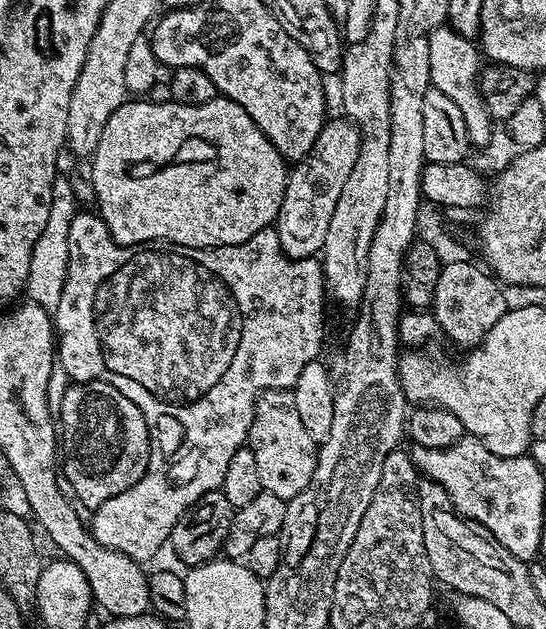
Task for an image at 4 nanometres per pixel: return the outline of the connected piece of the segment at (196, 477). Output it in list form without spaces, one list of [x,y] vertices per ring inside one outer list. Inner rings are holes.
[[[75,211],[74,217],[72,218],[72,226],[68,229],[68,270],[66,271],[66,277],[64,278],[64,290],[60,294],[60,306],[56,306],[56,310],[52,313],[54,331],[56,333],[56,360],[60,365],[61,371],[63,368],[63,370],[71,376],[69,379],[79,384],[87,384],[90,380],[103,380],[105,384],[111,384],[112,386],[126,386],[126,384],[130,384],[130,382],[124,382],[124,380],[132,380],[132,382],[136,382],[144,392],[148,392],[148,394],[150,394],[158,404],[162,404],[162,406],[196,406],[196,404],[198,404],[198,448],[196,448],[196,454],[188,456],[188,462],[178,462],[176,466],[170,466],[168,472],[164,472],[164,468],[162,468],[162,472],[152,472],[152,461],[150,460],[148,462],[148,470],[146,471],[146,478],[144,481],[144,489],[146,488],[146,492],[142,492],[143,490],[131,490],[124,494],[120,494],[116,498],[108,498],[108,502],[104,502],[98,508],[93,509],[92,516],[94,516],[94,524],[92,520],[92,531],[96,538],[96,542],[100,542],[100,546],[108,546],[112,550],[116,550],[120,554],[124,554],[133,560],[147,562],[146,560],[152,559],[162,547],[164,549],[167,547],[172,530],[176,526],[176,522],[198,501],[200,497],[209,492],[216,492],[221,489],[222,483],[224,482],[224,474],[228,474],[228,462],[232,462],[232,454],[236,454],[236,450],[240,450],[247,443],[250,435],[250,427],[254,421],[254,404],[258,400],[258,397],[261,396],[262,393],[268,391],[269,388],[293,389],[296,378],[300,378],[300,370],[304,370],[304,366],[308,366],[310,360],[319,359],[320,353],[318,353],[318,351],[322,348],[322,331],[326,328],[326,316],[322,313],[322,299],[325,301],[327,296],[328,293],[324,283],[321,263],[314,258],[308,260],[292,260],[289,256],[285,256],[282,252],[282,247],[280,246],[280,238],[273,227],[260,230],[252,238],[248,238],[248,242],[244,242],[243,244],[225,244],[223,248],[189,248],[188,246],[167,244],[165,242],[117,244],[108,230],[108,226],[103,222],[102,217],[98,215],[97,211]]]

